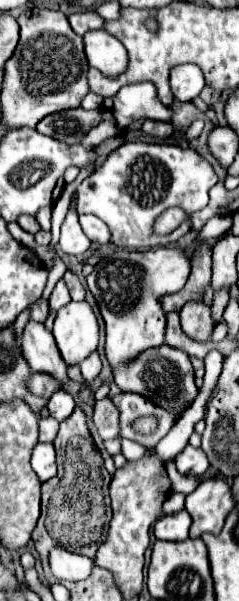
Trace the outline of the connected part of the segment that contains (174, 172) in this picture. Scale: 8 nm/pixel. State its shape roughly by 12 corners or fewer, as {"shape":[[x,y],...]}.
{"shape":[[125,142],[77,188],[111,244],[149,250],[153,220],[207,206],[213,166],[193,148]]}

